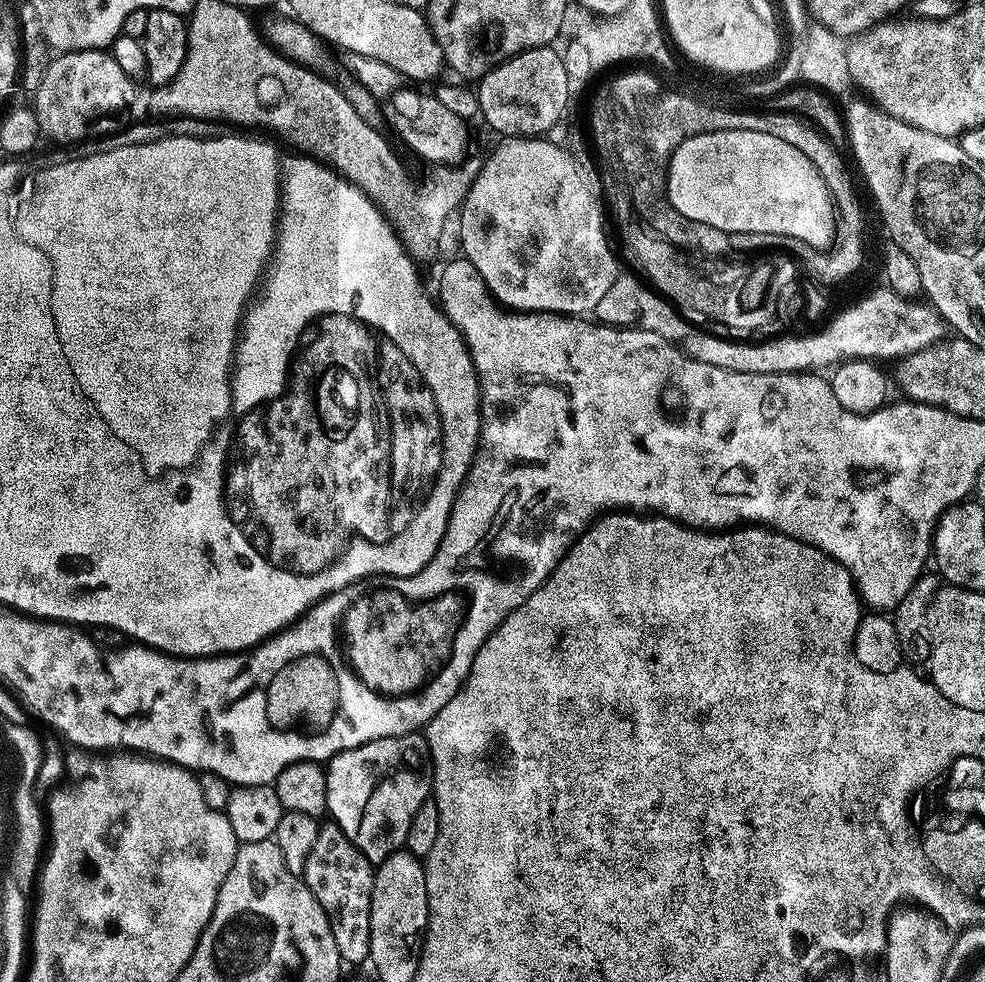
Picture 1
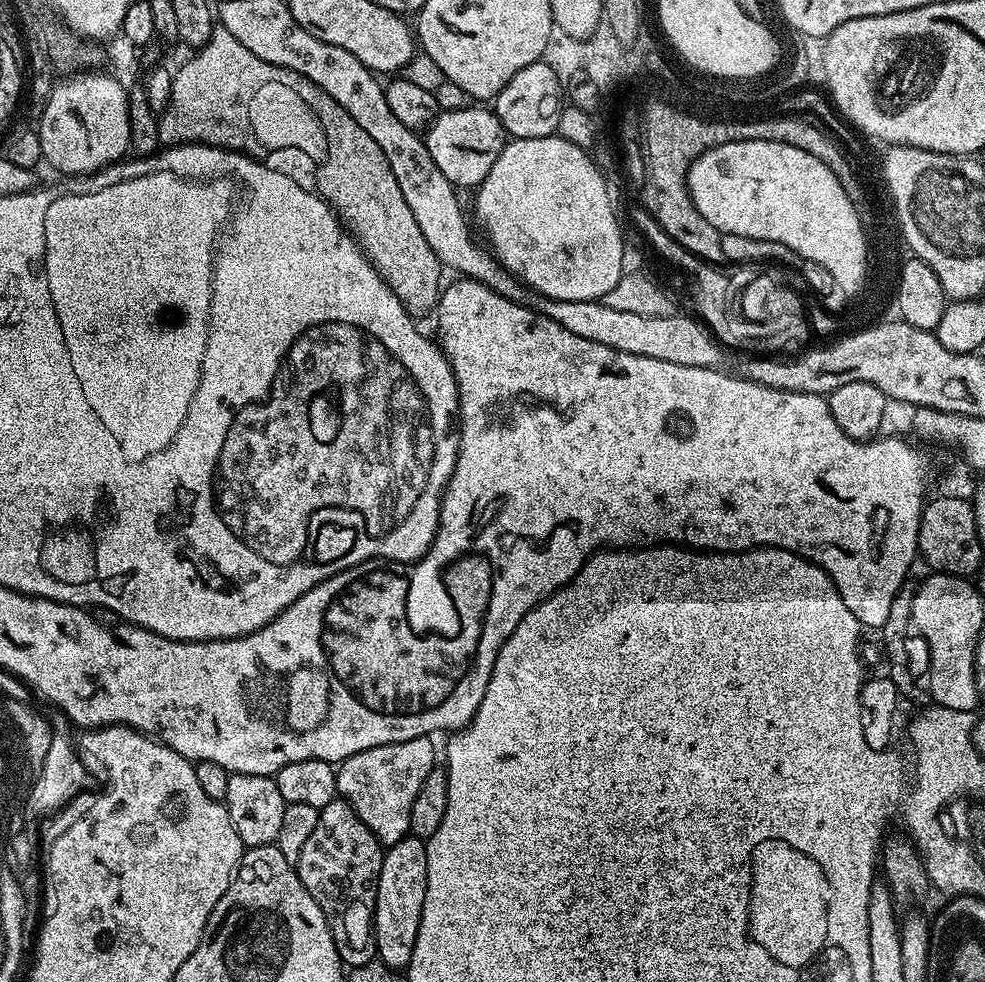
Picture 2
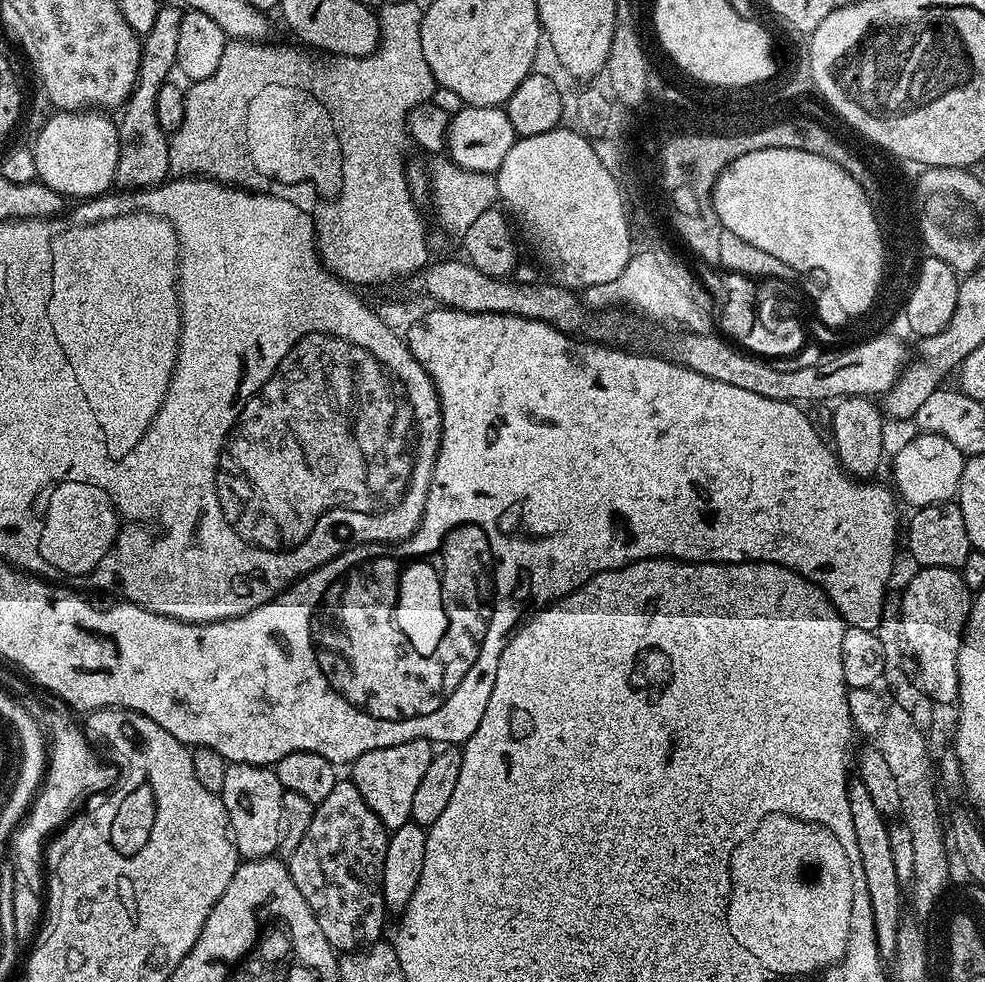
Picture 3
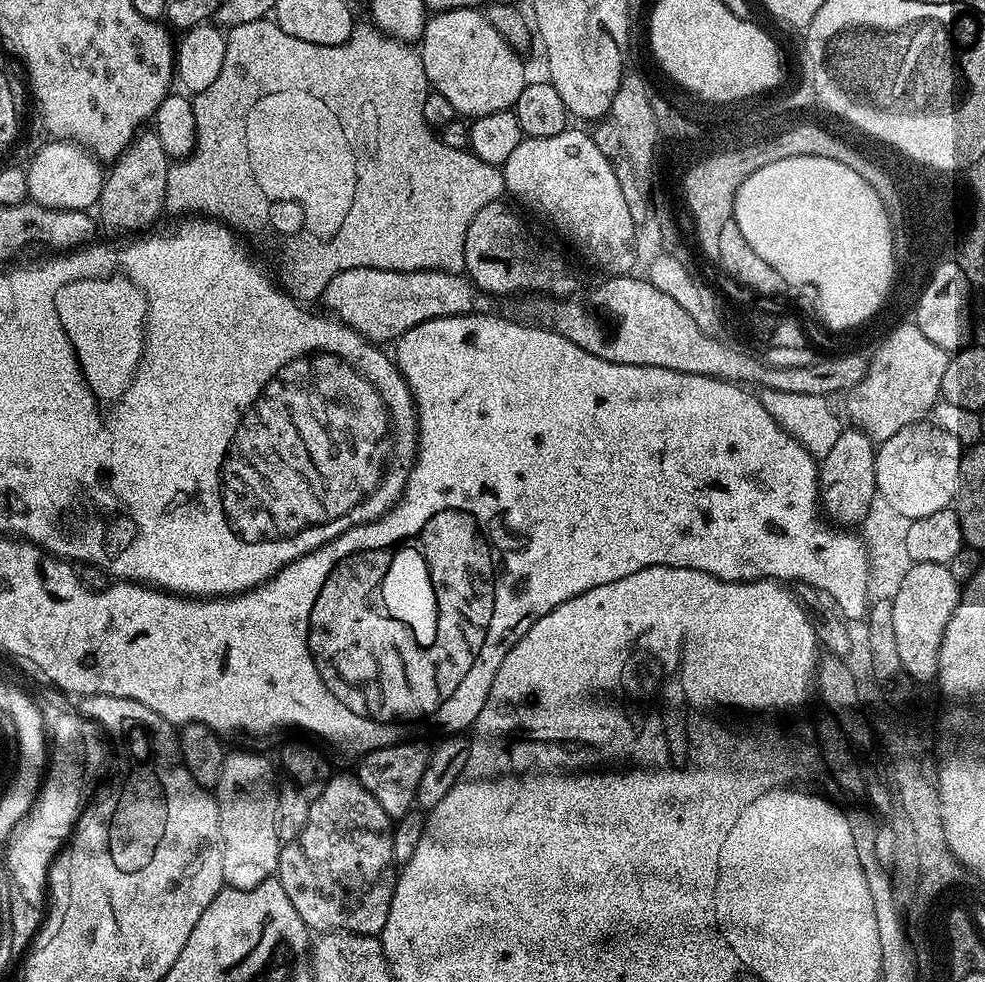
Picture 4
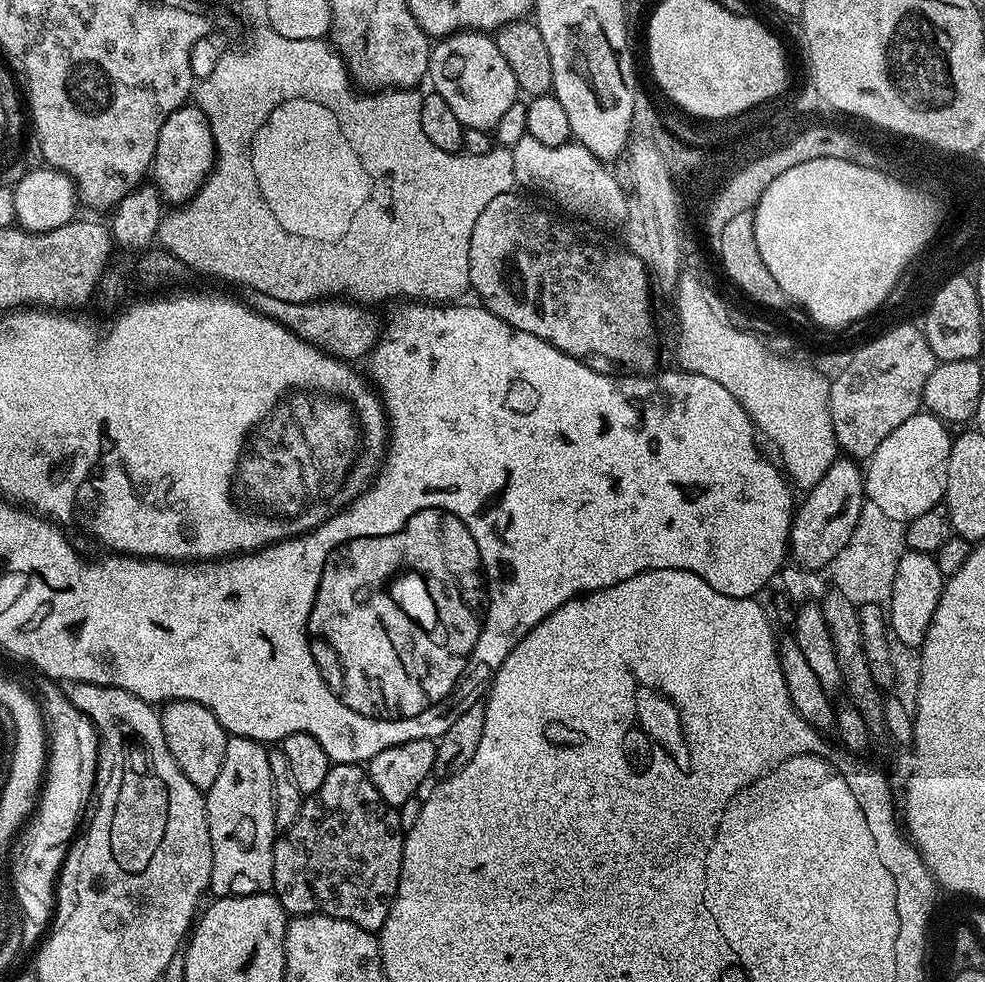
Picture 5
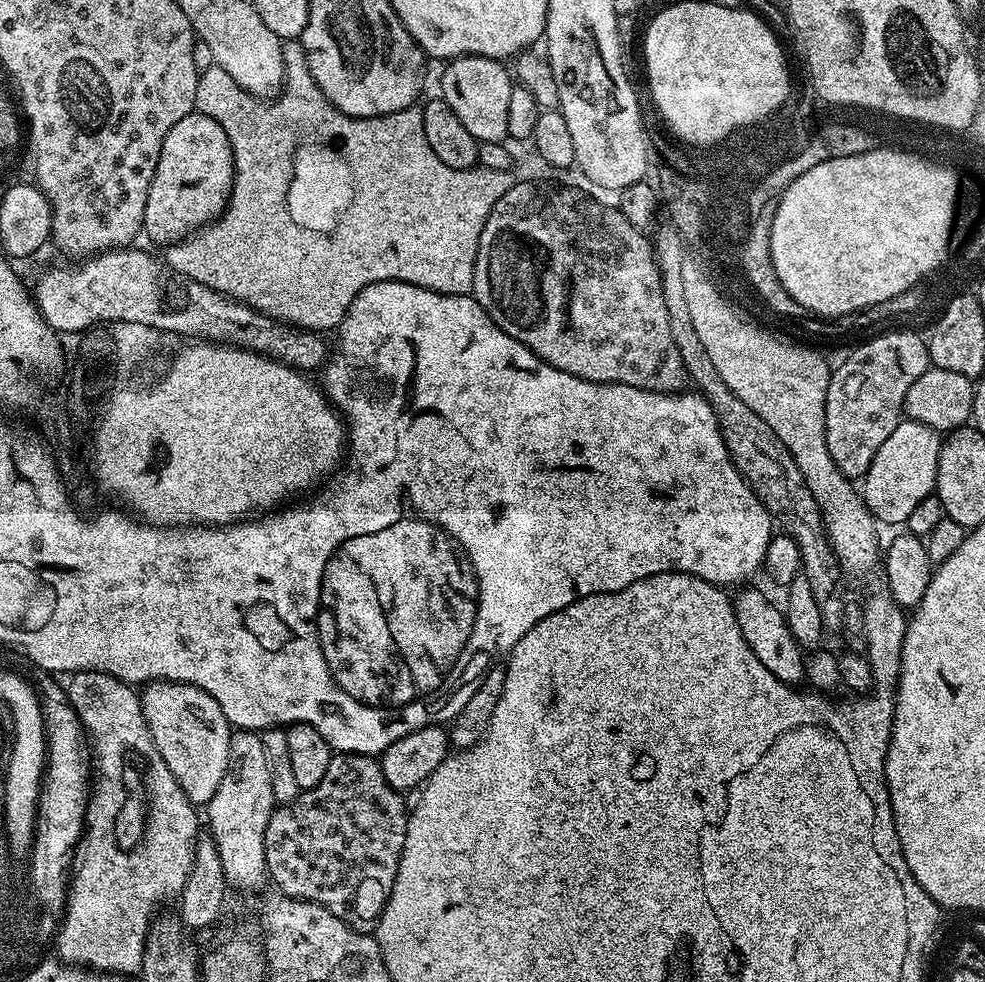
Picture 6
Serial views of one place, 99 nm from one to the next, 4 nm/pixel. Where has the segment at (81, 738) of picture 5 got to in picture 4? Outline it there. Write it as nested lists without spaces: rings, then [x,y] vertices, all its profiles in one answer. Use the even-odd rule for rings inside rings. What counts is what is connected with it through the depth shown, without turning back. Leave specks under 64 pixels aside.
[[[46,702],[40,704],[40,713],[44,715],[44,726],[50,737],[50,759],[46,764],[46,775],[36,793],[36,801],[14,826],[3,849],[4,856],[8,859],[6,869],[11,883],[20,880],[20,888],[24,888],[24,896],[28,896],[32,904],[36,904],[36,900],[45,902],[48,872],[60,849],[68,843],[69,836],[76,829],[81,812],[93,799],[92,791],[104,768],[105,741],[102,739],[101,729],[87,716],[81,716],[79,711],[73,709],[71,712],[60,704]]]

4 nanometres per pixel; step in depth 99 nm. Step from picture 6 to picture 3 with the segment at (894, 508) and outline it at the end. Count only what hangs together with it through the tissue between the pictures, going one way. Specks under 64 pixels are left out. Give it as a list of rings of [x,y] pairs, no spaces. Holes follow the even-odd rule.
[[[917,433],[894,458],[894,488],[912,508],[949,503],[958,493],[966,456],[944,436]]]

